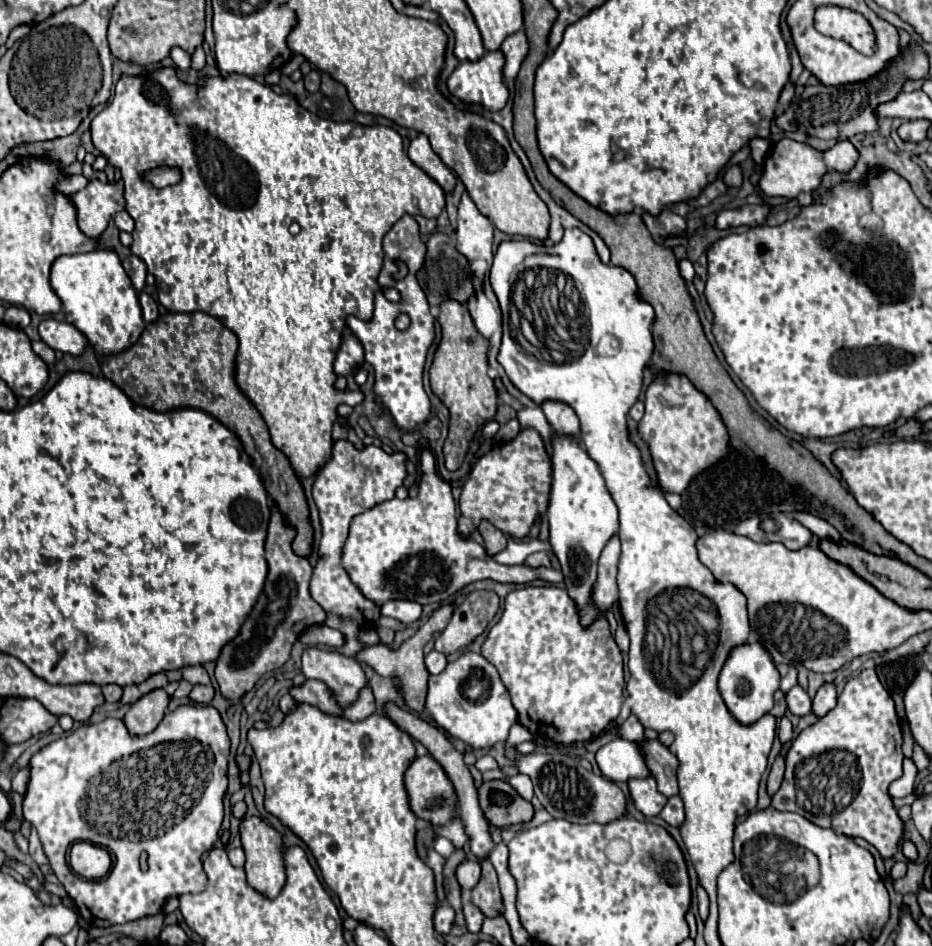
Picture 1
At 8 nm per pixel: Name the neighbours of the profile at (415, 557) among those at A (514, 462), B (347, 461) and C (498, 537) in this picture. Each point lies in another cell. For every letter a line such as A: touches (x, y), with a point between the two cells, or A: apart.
A: touches (457, 520)
B: touches (342, 553)
C: touches (486, 551)

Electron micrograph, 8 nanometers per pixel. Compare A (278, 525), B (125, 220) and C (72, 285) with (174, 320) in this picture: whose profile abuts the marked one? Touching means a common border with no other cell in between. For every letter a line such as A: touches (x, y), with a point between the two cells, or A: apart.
A: touches (291, 526)
B: apart
C: touches (127, 347)

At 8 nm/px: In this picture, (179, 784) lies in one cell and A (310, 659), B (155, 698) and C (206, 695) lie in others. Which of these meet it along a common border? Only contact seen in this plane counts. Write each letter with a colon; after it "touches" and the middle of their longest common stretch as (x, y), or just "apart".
A: apart
B: touches (142, 734)
C: touches (201, 704)

